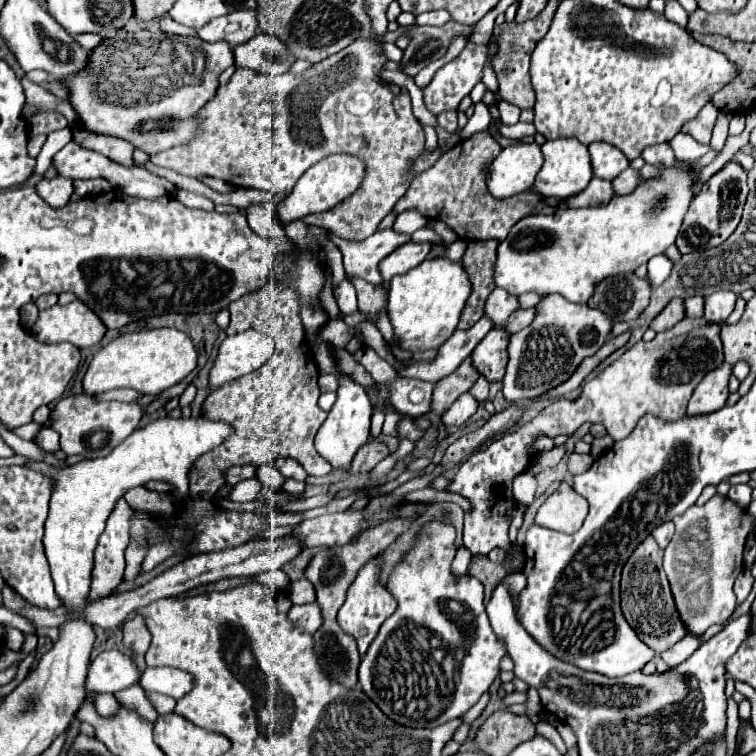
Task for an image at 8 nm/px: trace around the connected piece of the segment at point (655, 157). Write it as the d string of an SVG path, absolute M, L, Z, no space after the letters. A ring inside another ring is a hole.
M657 144L657 146L647 146L641 154L641 158L647 162L647 164L665 164L665 166L671 166L675 156L673 156L673 150L669 144Z

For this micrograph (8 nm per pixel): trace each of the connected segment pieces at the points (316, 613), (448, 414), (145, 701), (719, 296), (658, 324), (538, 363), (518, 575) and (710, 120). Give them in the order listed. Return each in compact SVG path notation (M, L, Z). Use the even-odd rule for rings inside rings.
M317 602L303 604L303 606L291 606L289 620L295 626L301 626L303 630L309 630L309 634L313 634L321 626L321 610L319 610Z
M463 394L461 398L457 398L457 402L453 402L453 406L449 406L449 410L445 410L441 422L445 426L463 426L475 414L477 406L479 402L471 394Z
M135 684L135 686L127 688L127 690L121 690L115 696L123 706L129 706L129 708L137 710L145 720L149 720L149 722L157 720L157 710L153 710L147 692L139 684Z
M717 290L717 292L709 294L705 298L705 318L707 318L707 322L723 324L735 308L735 300L737 300L737 294L729 292L729 290Z
M673 298L651 322L651 330L655 332L663 332L671 326L675 326L679 320L685 318L685 310L683 310L683 300L681 298Z
M561 294L543 296L535 306L537 318L521 332L509 338L507 374L503 376L503 394L509 402L523 402L545 394L557 384L565 382L579 362L593 356L611 332L611 320L599 310L573 304Z
M516 572L508 574L502 581L508 589L513 591L521 591L525 588L525 574L523 572Z
M707 102L701 108L701 112L693 120L689 120L681 130L687 132L687 134L691 134L697 142L707 144L709 138L711 138L711 130L715 126L715 116L717 114L719 114L719 110L713 106L713 102Z

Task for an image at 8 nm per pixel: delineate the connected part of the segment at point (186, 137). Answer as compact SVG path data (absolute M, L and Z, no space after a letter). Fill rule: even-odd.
M117 30L115 36L103 38L103 42L89 52L89 70L85 74L73 74L73 78L63 78L69 92L69 100L77 118L85 130L103 136L123 138L143 152L159 154L191 142L197 136L201 118L199 110L215 96L219 88L219 74L233 66L233 48L227 42L205 42L193 36L169 36L161 30L139 30L127 32Z

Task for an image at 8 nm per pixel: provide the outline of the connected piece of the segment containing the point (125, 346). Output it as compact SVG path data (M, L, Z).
M177 328L139 330L115 338L103 346L91 360L83 378L85 394L101 394L113 388L133 388L141 394L161 394L163 390L181 382L197 364L197 352L191 338Z

